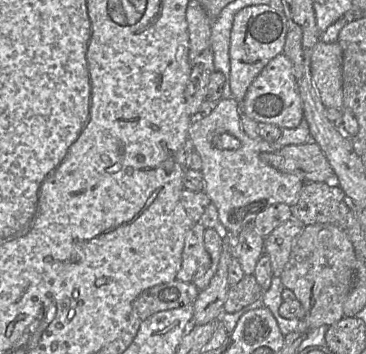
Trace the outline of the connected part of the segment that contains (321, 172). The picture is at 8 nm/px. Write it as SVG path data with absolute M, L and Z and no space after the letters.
M313 140L262 153L260 158L282 173L298 176L305 183L334 182L334 170Z

